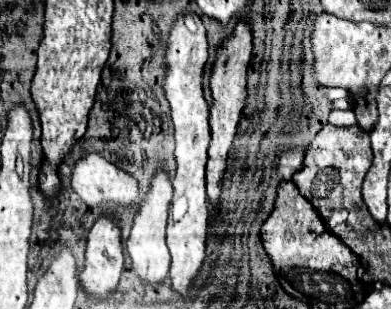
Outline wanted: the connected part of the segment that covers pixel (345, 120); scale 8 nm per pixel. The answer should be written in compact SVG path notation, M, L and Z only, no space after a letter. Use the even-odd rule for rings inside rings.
M334 109L334 111L330 113L328 121L330 121L332 125L338 125L338 127L354 125L354 123L356 123L356 115L354 115L354 111L338 111L338 109Z

